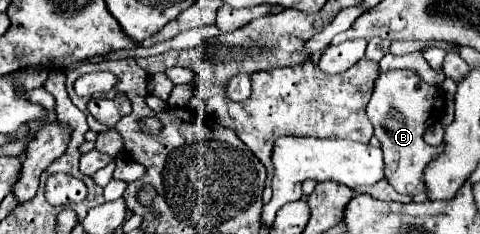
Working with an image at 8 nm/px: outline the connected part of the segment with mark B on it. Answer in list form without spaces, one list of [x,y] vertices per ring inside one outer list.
[[[414,70],[380,72],[366,114],[374,126],[376,138],[382,142],[386,178],[400,194],[416,196],[426,190],[424,170],[434,158],[444,152],[444,144],[430,146],[424,142],[424,132],[444,114],[444,96],[440,88],[426,84]]]

